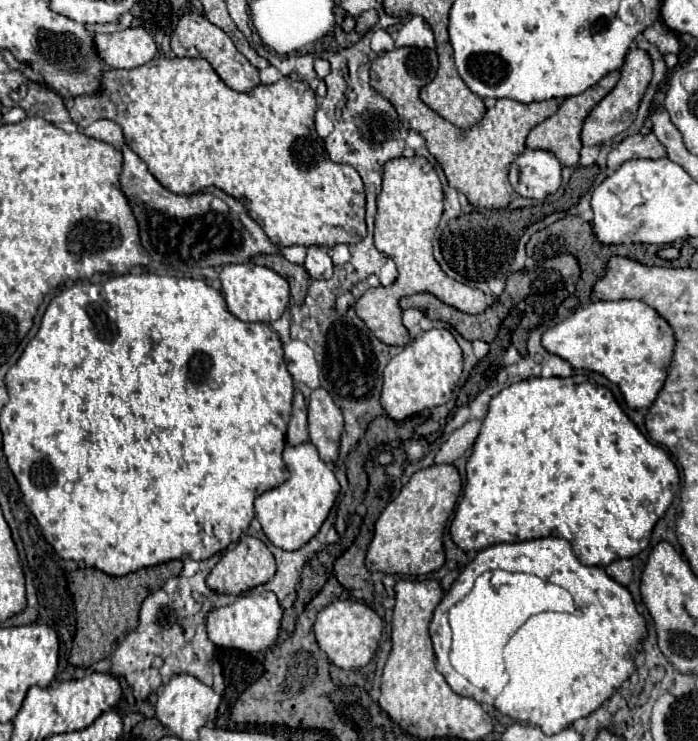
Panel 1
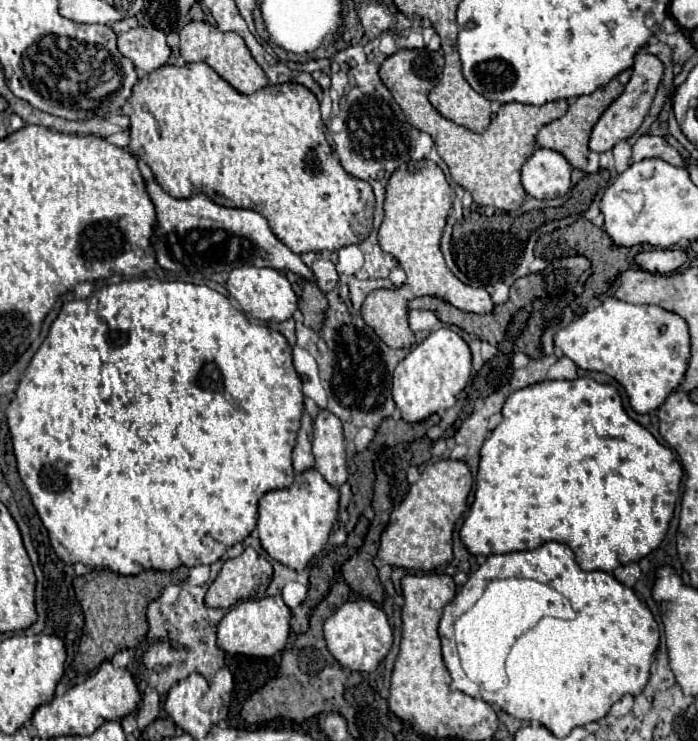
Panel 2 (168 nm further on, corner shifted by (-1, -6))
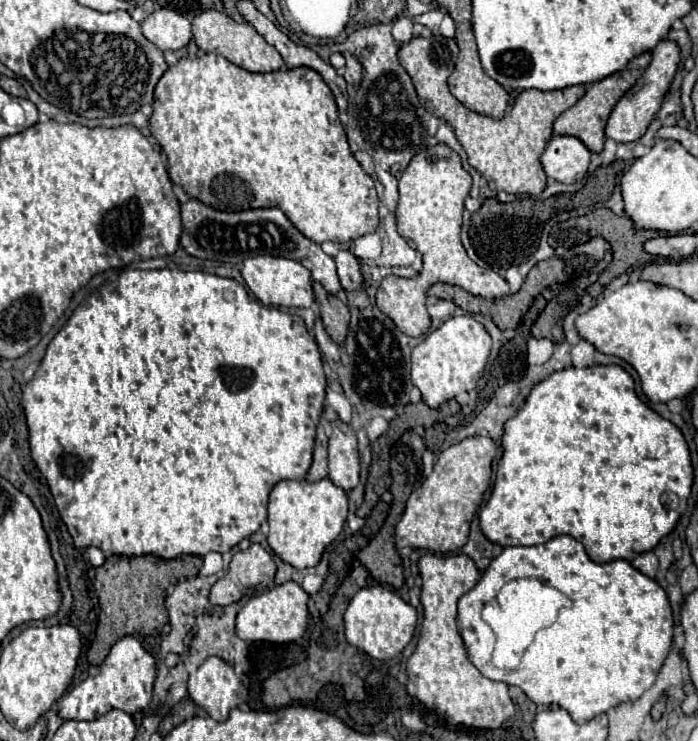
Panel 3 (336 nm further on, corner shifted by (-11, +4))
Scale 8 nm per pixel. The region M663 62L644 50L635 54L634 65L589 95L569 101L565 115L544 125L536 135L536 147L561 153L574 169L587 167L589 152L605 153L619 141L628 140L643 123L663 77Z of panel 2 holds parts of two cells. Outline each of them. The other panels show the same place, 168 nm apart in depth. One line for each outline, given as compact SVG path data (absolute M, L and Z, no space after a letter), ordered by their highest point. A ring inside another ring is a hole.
M644 50L635 54L634 65L632 66L633 74L629 78L629 82L625 85L623 93L605 109L597 124L593 126L589 140L589 148L591 152L605 153L610 151L619 141L628 140L643 123L643 119L650 110L653 98L660 87L661 77L663 77L663 62L659 57L646 53Z
M632 68L625 69L625 71L616 75L614 79L611 79L609 83L597 88L593 93L576 97L569 101L569 108L565 115L544 125L544 127L537 132L536 147L553 149L553 151L561 153L561 155L571 163L574 169L585 171L588 162L587 158L590 154L589 140L593 126L597 124L597 121L599 121L605 109L623 93L625 85L627 85L629 78L631 78L631 74L633 74Z

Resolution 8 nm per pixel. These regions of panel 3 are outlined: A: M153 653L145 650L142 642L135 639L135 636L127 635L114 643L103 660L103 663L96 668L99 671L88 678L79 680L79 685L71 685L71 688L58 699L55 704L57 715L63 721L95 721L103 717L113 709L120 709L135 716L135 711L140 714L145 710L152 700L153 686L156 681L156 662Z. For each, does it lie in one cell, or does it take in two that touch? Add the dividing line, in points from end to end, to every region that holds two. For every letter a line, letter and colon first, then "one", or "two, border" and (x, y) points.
A: one

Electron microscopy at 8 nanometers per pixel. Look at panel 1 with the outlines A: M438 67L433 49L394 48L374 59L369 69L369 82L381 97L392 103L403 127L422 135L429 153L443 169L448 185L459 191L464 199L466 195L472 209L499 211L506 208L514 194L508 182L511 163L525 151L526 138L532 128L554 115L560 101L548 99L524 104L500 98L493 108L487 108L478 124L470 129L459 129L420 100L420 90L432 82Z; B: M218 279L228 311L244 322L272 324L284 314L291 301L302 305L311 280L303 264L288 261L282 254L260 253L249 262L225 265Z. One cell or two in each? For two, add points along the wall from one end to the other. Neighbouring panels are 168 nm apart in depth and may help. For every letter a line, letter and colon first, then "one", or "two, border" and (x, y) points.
A: one
B: two, border (249, 262), (262, 264), (277, 272), (288, 283), (290, 301)

